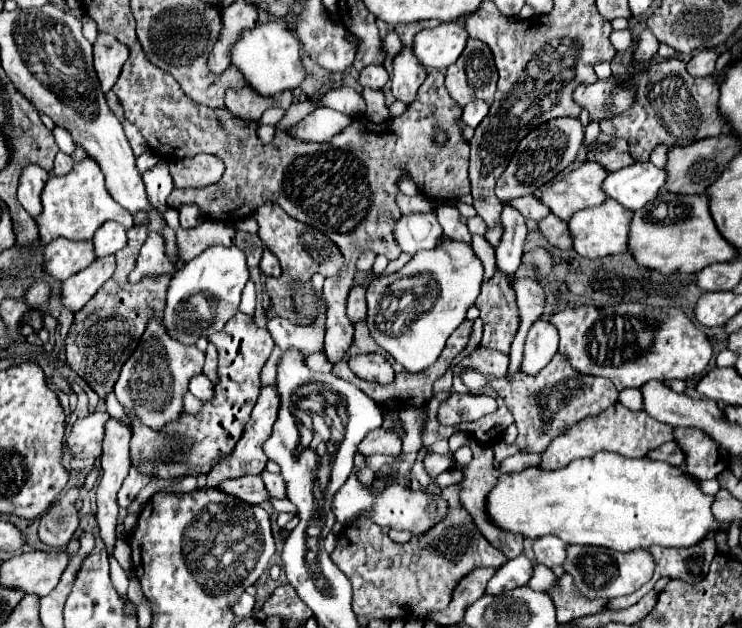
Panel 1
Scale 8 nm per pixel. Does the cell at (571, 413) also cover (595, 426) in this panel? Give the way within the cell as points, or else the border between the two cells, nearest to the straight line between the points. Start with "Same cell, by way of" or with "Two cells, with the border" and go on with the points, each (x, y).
Two cells, with the border (542, 454), (549, 447), (550, 442), (554, 441), (559, 435), (562, 435), (567, 429), (570, 429), (573, 425), (587, 417), (596, 417), (618, 402)

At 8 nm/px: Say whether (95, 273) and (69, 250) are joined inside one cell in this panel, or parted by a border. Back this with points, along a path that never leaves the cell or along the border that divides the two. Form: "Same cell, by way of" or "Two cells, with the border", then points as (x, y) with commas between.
Two cells, with the border (63, 282), (75, 275), (75, 273), (89, 267), (98, 258)

